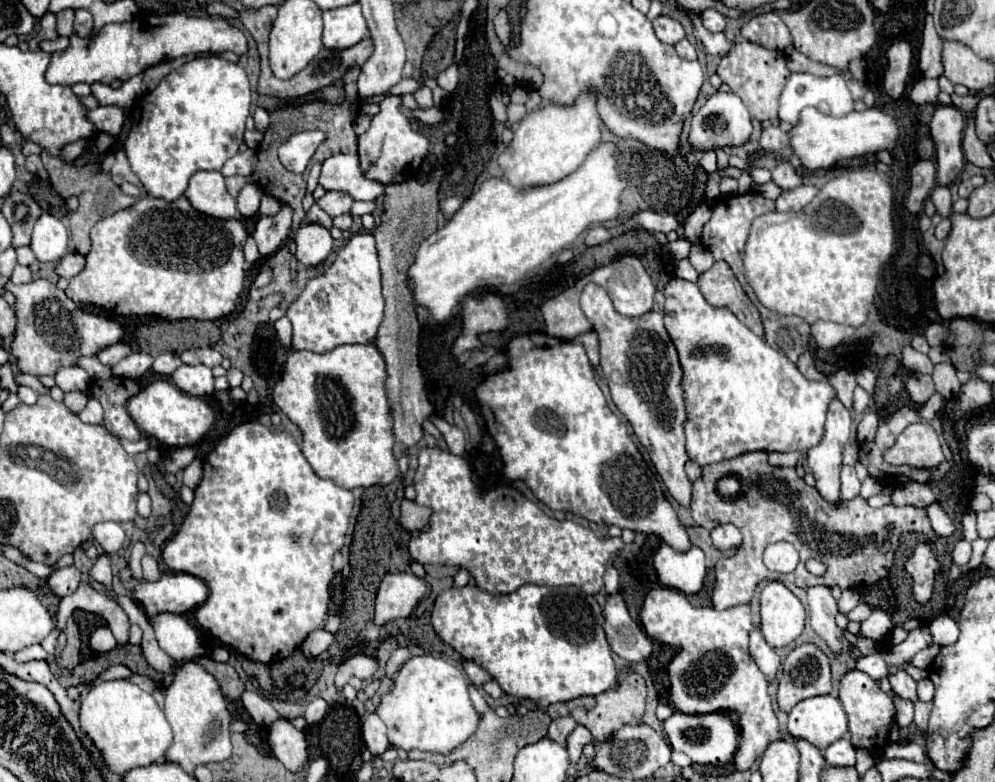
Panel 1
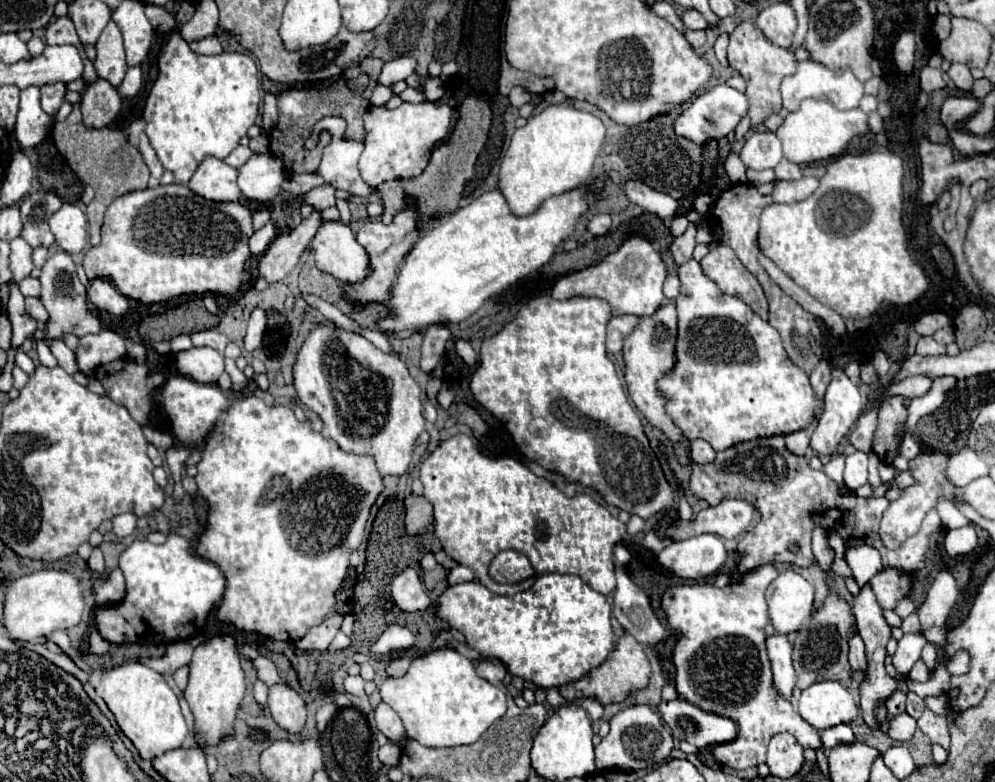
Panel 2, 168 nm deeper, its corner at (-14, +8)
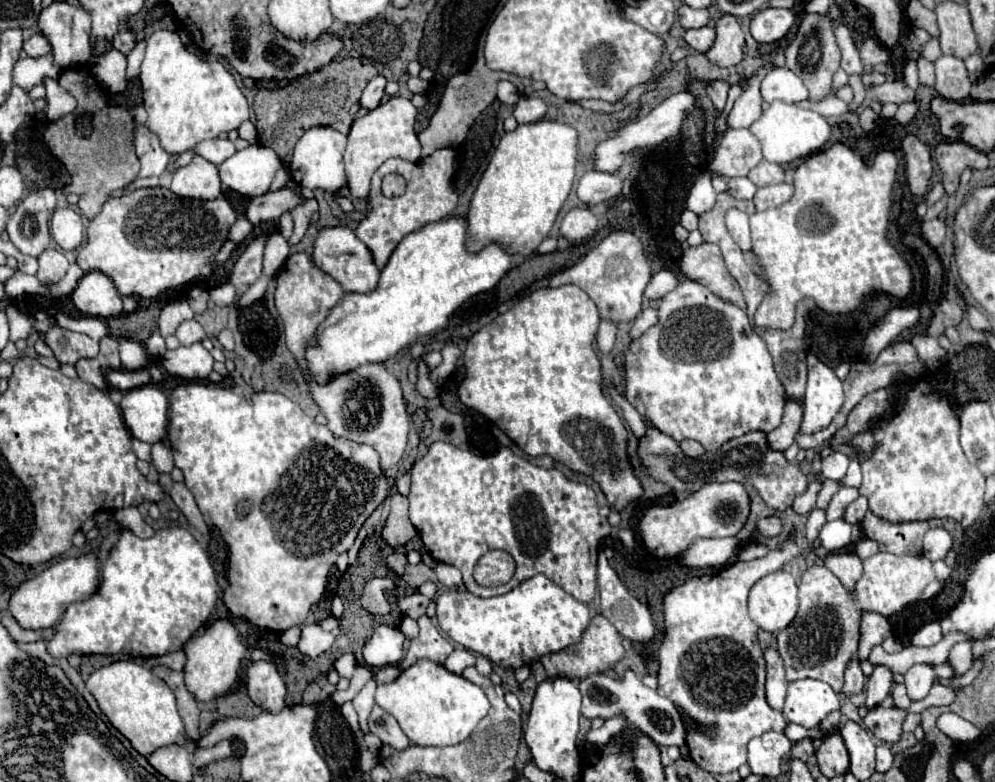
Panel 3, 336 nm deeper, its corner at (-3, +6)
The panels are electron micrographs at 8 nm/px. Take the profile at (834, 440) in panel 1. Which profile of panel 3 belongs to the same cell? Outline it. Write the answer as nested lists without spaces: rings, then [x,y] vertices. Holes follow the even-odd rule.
[[[808,353],[808,383],[804,395],[804,423],[800,431],[810,435],[826,429],[844,403],[842,381],[836,373]]]

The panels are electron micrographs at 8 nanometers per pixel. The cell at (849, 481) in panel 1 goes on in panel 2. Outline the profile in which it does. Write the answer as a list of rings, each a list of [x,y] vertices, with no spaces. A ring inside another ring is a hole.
[[[855,451],[845,457],[845,485],[855,491],[857,487],[867,483],[867,455],[863,451]]]

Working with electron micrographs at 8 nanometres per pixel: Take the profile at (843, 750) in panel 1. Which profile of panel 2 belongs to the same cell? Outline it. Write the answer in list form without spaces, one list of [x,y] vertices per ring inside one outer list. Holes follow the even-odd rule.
[[[847,723],[835,725],[831,729],[823,729],[823,731],[819,731],[819,737],[821,737],[825,749],[831,749],[831,747],[841,745],[841,743],[853,743],[855,741],[855,735]]]

